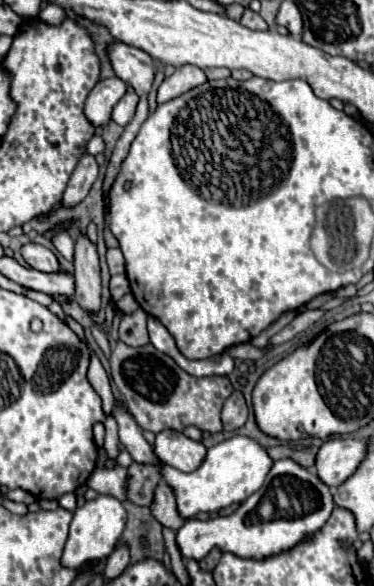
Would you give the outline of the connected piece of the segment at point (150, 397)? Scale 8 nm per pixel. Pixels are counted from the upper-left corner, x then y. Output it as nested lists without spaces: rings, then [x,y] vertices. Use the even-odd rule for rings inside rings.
[[[117,342],[117,348],[111,352],[111,376],[123,394],[131,416],[143,430],[161,432],[165,428],[183,430],[193,424],[203,432],[221,432],[221,408],[223,402],[231,396],[233,386],[229,378],[195,378],[181,370],[173,358],[161,354],[151,344],[143,348],[131,348],[123,342]]]

